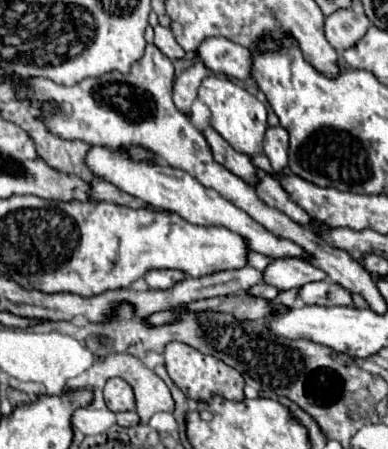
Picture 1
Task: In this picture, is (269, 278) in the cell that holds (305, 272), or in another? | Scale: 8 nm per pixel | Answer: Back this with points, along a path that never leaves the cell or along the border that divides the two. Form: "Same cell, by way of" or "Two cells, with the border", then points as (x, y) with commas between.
Same cell, by way of (297, 264)

